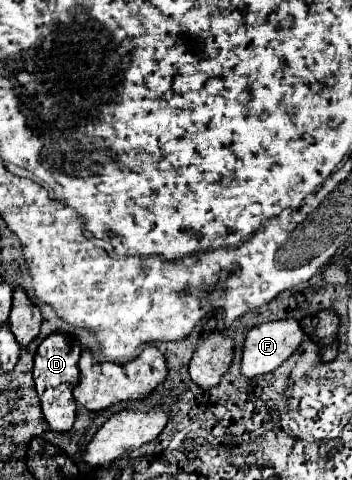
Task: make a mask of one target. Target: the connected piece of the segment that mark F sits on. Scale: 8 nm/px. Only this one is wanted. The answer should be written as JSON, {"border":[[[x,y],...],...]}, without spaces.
{"border":[[[294,318],[254,326],[246,334],[242,352],[242,374],[254,378],[276,370],[300,346],[304,330]]]}

